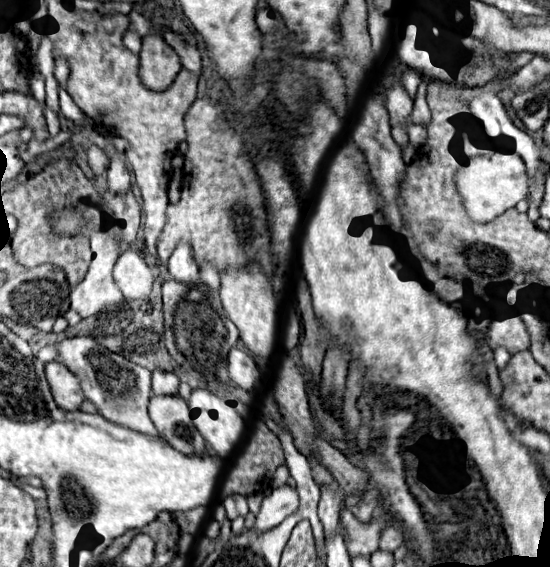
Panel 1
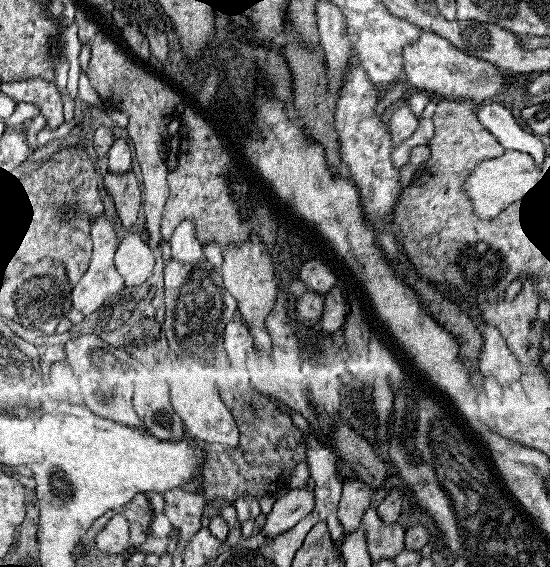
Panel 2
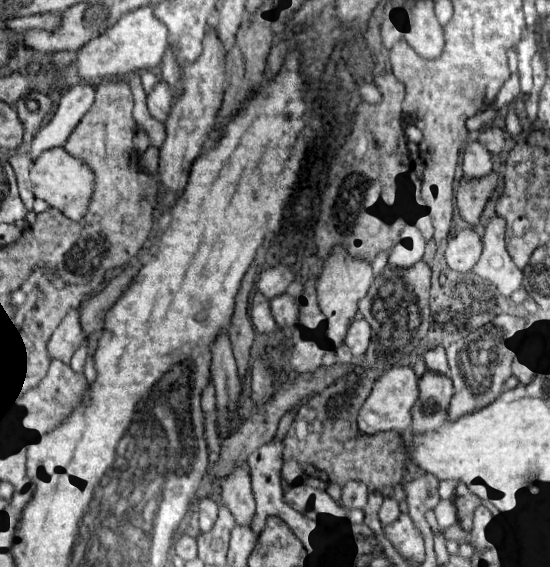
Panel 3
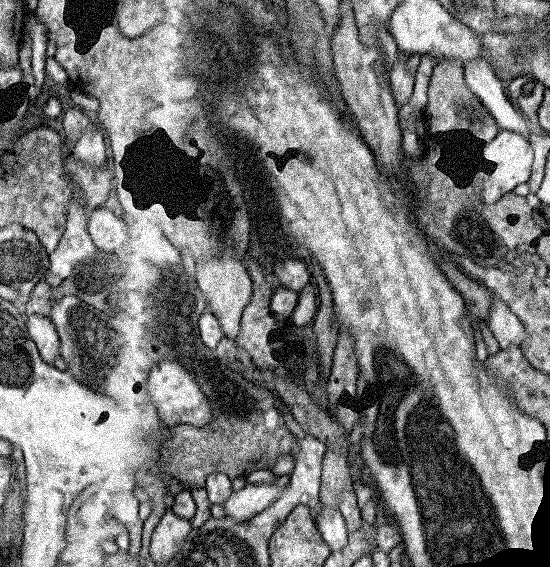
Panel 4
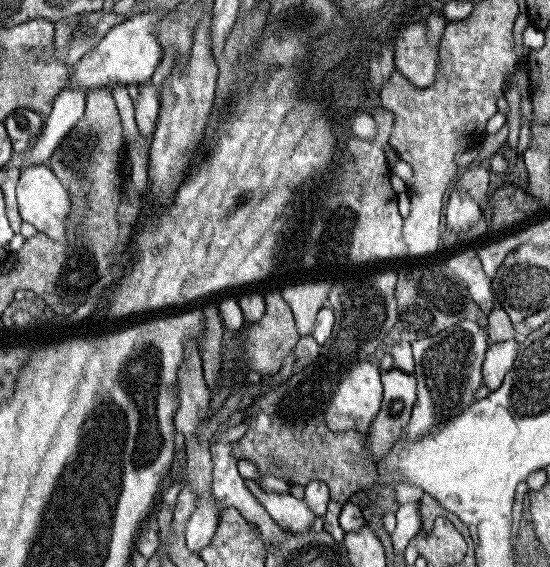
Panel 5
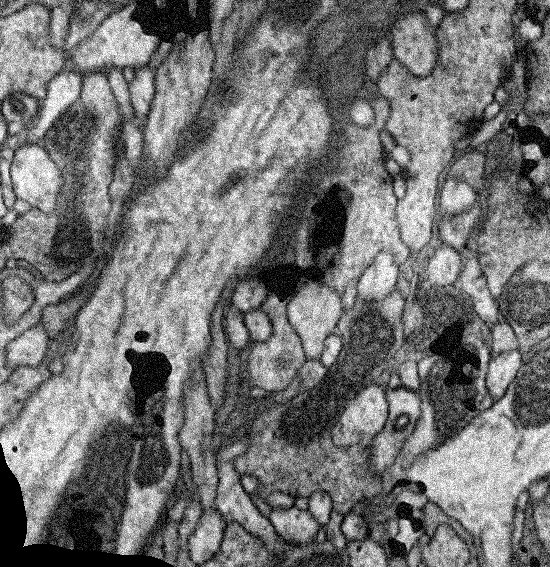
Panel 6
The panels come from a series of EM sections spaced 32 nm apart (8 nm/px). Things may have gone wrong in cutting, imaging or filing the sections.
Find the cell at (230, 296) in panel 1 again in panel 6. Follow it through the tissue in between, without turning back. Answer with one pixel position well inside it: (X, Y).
(315, 314)

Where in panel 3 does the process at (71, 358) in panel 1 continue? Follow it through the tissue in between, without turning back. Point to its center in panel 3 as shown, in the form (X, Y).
(479, 365)

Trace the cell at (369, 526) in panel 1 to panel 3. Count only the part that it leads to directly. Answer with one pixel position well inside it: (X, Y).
(213, 546)

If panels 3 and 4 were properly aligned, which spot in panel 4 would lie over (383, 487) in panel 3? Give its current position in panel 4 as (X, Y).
(190, 481)

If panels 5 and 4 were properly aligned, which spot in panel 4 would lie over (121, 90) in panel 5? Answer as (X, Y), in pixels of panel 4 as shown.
(426, 58)

